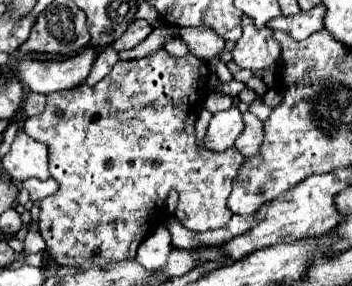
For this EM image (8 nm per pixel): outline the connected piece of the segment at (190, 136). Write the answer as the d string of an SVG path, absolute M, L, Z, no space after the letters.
M159 50L141 60L119 60L111 74L99 80L95 88L83 82L77 88L49 94L45 110L25 120L23 130L31 138L47 144L49 172L59 182L57 194L41 202L39 216L41 236L55 262L85 270L135 260L139 244L163 222L165 200L171 190L179 192L175 216L189 230L205 232L229 222L231 210L227 208L227 198L231 194L231 182L245 158L235 148L220 153L200 149L193 124L189 124L189 94L203 94L209 84L209 74L207 62L193 54L175 58L167 50Z

